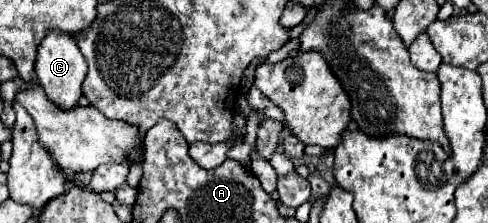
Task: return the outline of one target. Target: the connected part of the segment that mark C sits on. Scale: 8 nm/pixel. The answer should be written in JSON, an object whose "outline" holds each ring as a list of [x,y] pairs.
{"outline":[[[50,31],[38,45],[36,77],[42,83],[42,89],[46,91],[48,99],[60,109],[74,109],[78,105],[82,97],[82,81],[86,77],[86,67],[88,65],[84,61],[84,55],[80,53],[72,35],[66,35],[62,31]]]}

